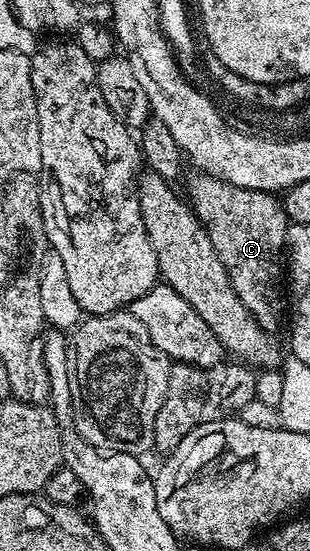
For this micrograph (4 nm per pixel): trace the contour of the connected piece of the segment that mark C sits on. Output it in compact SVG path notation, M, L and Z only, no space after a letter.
M196 173L188 183L186 199L195 215L208 231L214 249L220 255L222 265L228 269L228 276L238 293L242 297L242 305L250 309L250 313L258 321L262 329L279 332L280 322L286 319L286 299L280 296L282 291L282 256L286 251L284 238L288 232L289 217L284 212L283 202L275 194L254 189L242 189L238 185L230 185L224 179L217 179L215 175Z

